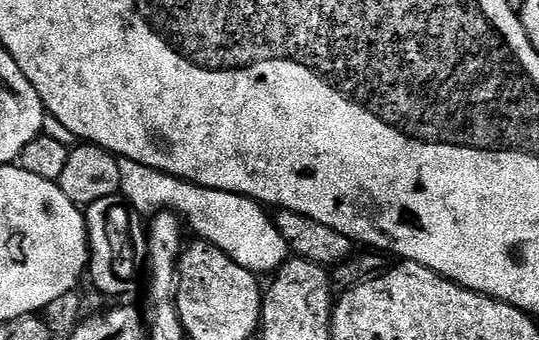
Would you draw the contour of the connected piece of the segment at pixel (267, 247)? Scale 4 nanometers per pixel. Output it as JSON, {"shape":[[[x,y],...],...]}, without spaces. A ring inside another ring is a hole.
{"shape":[[[120,159],[120,195],[133,212],[141,211],[145,217],[163,210],[179,215],[190,228],[191,234],[192,231],[196,234],[193,236],[197,240],[222,249],[226,257],[257,277],[279,272],[290,258],[288,242],[282,233],[278,233],[275,218],[252,199],[199,187],[196,183],[187,183],[185,179],[155,171],[146,165],[138,165],[129,159]]]}

